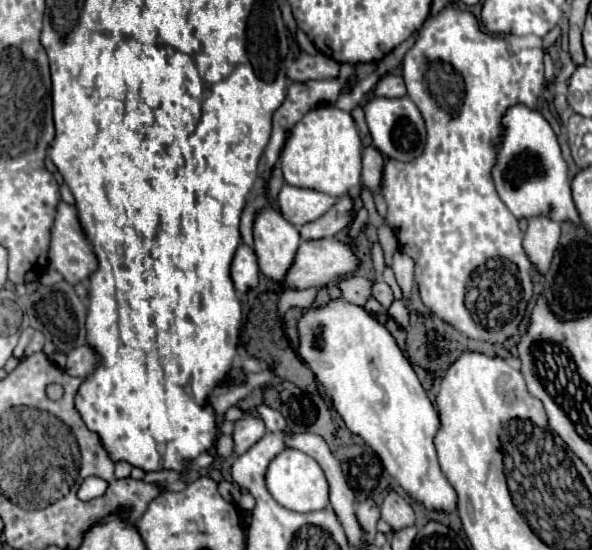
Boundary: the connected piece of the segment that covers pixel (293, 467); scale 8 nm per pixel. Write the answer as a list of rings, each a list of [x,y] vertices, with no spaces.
[[[286,447],[282,453],[278,453],[266,471],[266,487],[270,495],[286,509],[296,513],[308,513],[308,511],[320,511],[328,505],[328,483],[320,469],[320,465],[308,457],[306,453],[298,449]]]

